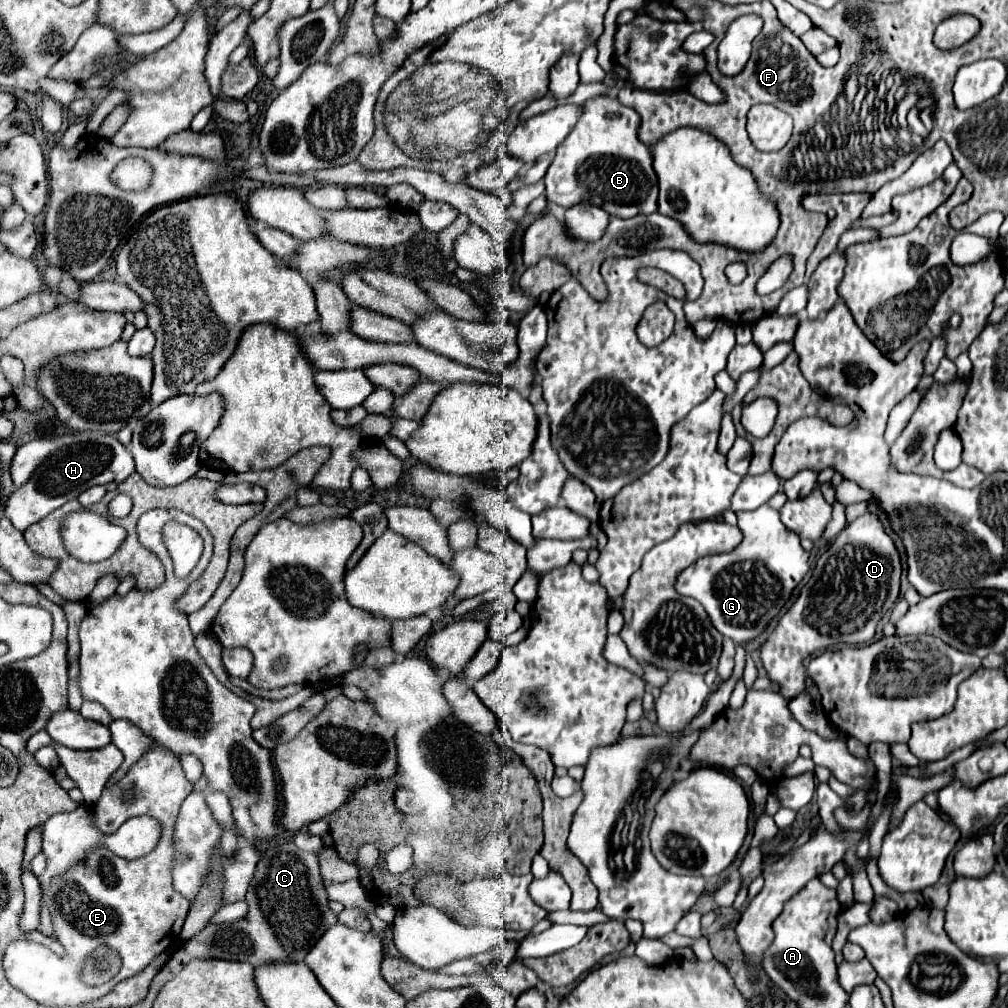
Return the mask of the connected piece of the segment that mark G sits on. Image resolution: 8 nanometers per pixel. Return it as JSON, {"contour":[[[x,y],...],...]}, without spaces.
{"contour":[[[761,505],[755,511],[739,511],[737,519],[739,519],[737,525],[741,525],[743,541],[729,553],[707,555],[689,565],[677,577],[677,591],[681,595],[697,599],[705,607],[715,629],[721,635],[733,639],[737,645],[745,645],[759,637],[767,629],[767,625],[781,613],[785,601],[791,597],[793,589],[809,571],[809,553],[799,545],[799,537],[795,533],[789,533],[789,529],[781,525],[779,511],[771,509],[769,505]]]}

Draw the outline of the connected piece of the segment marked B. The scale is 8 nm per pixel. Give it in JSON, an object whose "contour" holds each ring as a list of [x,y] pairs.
{"contour":[[[601,95],[585,101],[577,125],[557,149],[543,177],[547,201],[565,209],[581,203],[595,205],[621,219],[651,215],[657,209],[657,177],[651,167],[649,147],[637,139],[637,125],[637,113],[617,99]]]}

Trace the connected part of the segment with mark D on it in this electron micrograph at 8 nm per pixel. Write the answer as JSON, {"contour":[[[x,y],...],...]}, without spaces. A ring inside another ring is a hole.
{"contour":[[[877,513],[861,515],[849,523],[819,557],[813,577],[803,585],[799,599],[761,647],[763,667],[771,681],[779,685],[779,695],[791,699],[805,689],[803,661],[811,653],[835,645],[869,643],[877,623],[899,599],[901,573],[901,555]]]}

